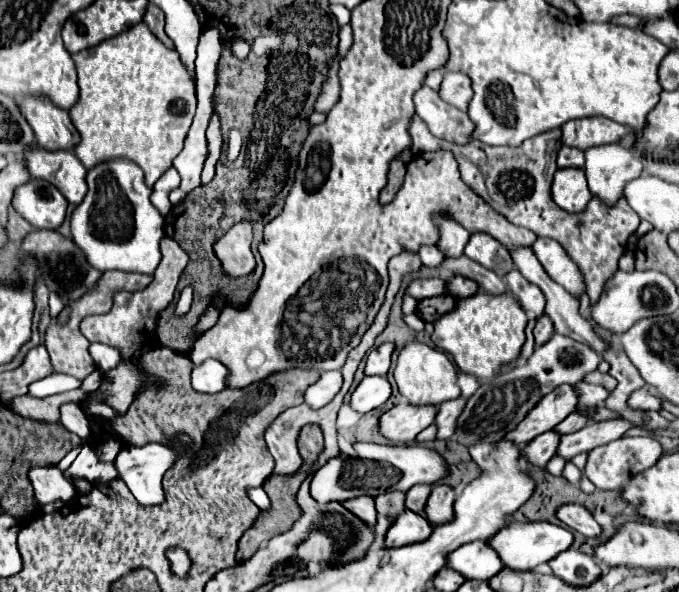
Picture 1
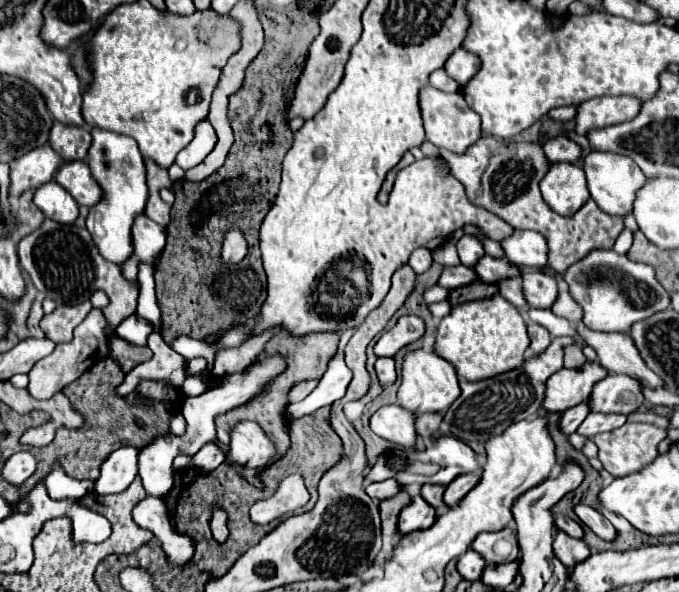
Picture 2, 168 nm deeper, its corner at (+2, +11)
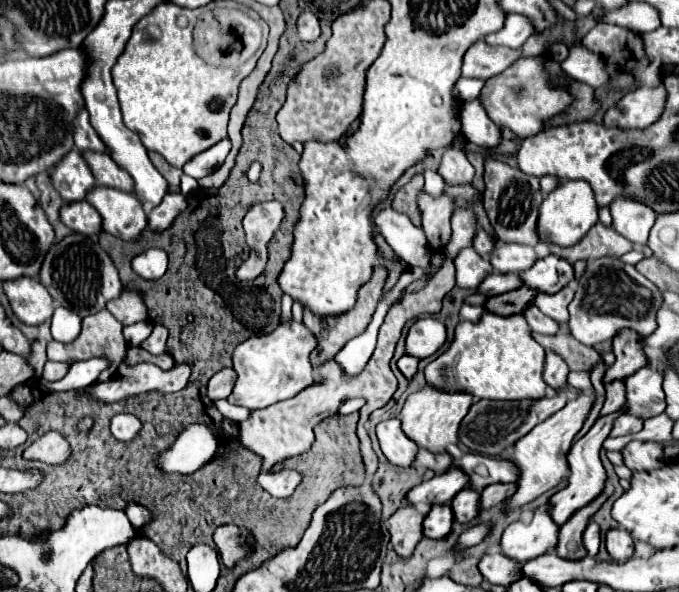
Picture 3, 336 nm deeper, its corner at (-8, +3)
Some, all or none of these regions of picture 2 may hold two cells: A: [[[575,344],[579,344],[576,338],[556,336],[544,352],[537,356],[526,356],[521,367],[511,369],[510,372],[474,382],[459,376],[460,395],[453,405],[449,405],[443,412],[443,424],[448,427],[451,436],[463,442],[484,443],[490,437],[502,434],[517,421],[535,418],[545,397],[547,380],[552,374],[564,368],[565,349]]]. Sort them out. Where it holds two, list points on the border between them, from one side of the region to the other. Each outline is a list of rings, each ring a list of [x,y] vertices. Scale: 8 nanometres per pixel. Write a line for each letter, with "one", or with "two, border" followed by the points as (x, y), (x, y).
A: one

